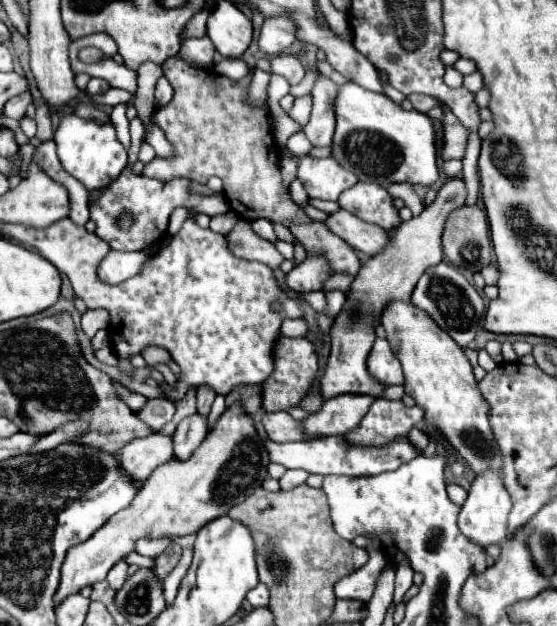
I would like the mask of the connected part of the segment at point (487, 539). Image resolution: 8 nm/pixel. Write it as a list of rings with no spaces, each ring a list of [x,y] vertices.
[[[484,472],[480,476],[476,476],[476,480],[472,482],[472,488],[468,492],[468,500],[464,502],[460,516],[458,516],[458,526],[460,532],[474,544],[478,544],[480,548],[488,548],[490,544],[500,544],[506,540],[506,522],[508,522],[508,512],[512,508],[510,496],[504,488],[502,476],[498,476],[498,472]]]

